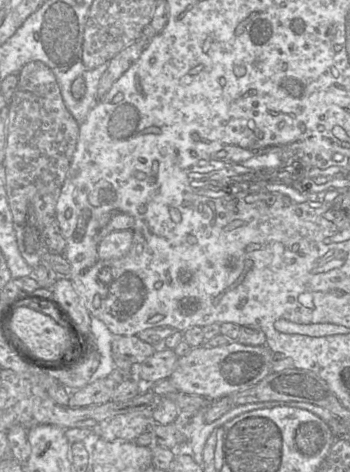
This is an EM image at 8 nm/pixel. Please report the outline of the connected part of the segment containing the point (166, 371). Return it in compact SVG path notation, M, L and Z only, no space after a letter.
M156 349L157 351L141 364L132 364L131 377L141 381L156 382L168 379L176 368L178 356L172 349Z

